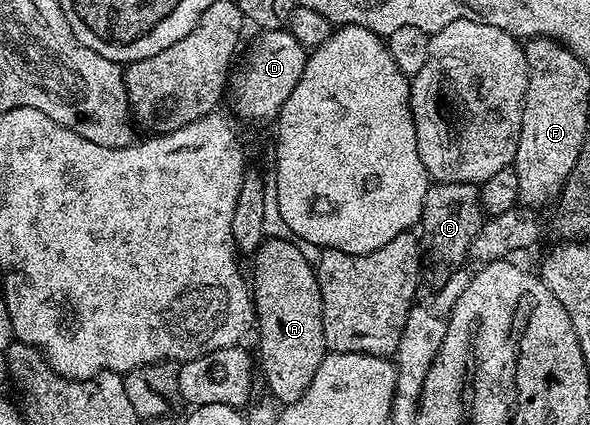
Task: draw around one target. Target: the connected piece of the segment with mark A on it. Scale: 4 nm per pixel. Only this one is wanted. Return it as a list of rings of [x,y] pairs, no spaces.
[[[267,238],[260,245],[260,249],[254,252],[252,256],[254,262],[254,279],[252,275],[252,298],[254,300],[254,313],[256,316],[256,335],[258,331],[258,355],[256,351],[256,363],[260,368],[260,375],[266,378],[266,383],[270,386],[269,394],[273,396],[279,404],[289,405],[300,401],[300,397],[304,397],[304,389],[308,389],[308,385],[312,385],[312,377],[316,377],[316,369],[320,369],[320,361],[324,361],[324,357],[328,353],[326,342],[324,341],[324,321],[322,320],[322,298],[320,297],[320,285],[318,284],[318,273],[315,264],[310,263],[301,253],[301,249],[297,242],[289,239],[272,239]]]

